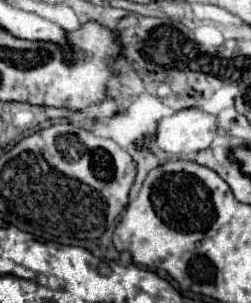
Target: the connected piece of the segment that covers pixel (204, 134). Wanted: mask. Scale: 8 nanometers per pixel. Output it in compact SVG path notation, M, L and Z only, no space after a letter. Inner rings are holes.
M187 108L163 118L155 130L155 144L167 154L199 152L211 146L219 132L217 118L199 108Z

